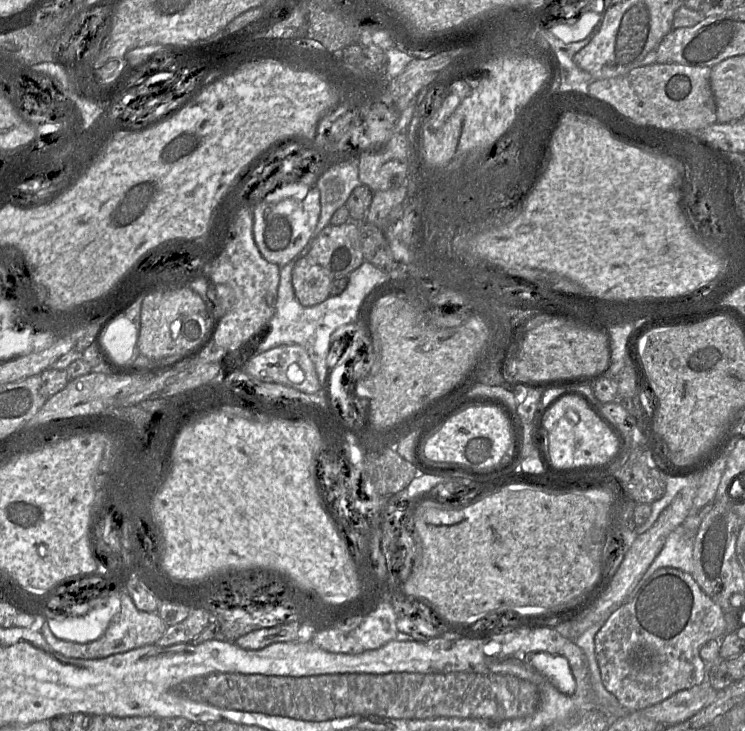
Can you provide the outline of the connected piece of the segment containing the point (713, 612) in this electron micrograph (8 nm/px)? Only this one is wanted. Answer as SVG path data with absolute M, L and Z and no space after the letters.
M660 568L647 580L641 580L638 583L632 596L608 617L595 635L595 656L603 685L628 712L643 710L667 699L680 690L702 684L705 677L705 662L700 657L700 648L707 641L722 639L726 634L728 633L726 633L726 620L723 609L700 588L693 575L677 568Z

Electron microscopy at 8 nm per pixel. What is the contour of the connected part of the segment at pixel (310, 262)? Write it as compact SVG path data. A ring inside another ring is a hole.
M309 253L299 258L292 270L292 285L298 301L303 306L314 306L330 296L333 277Z

